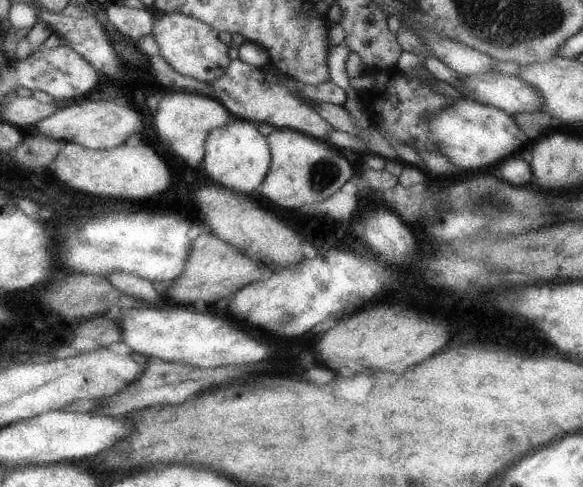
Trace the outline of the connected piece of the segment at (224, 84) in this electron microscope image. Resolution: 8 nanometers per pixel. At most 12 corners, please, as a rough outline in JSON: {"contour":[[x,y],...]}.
{"contour":[[237,59],[209,84],[235,118],[328,142],[315,104],[343,106],[329,81],[295,82]]}

